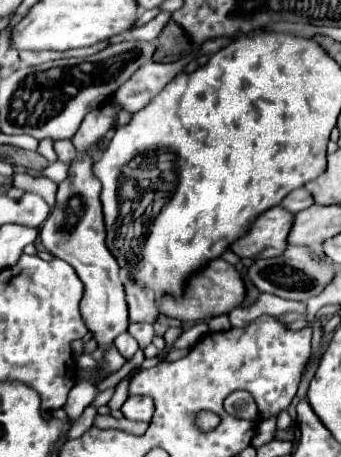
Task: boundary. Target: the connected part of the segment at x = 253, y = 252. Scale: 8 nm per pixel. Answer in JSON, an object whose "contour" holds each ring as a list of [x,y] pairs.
{"contour":[[[276,206],[258,216],[252,230],[240,238],[232,250],[242,258],[276,258],[288,248],[288,232],[292,228],[292,212]]]}

